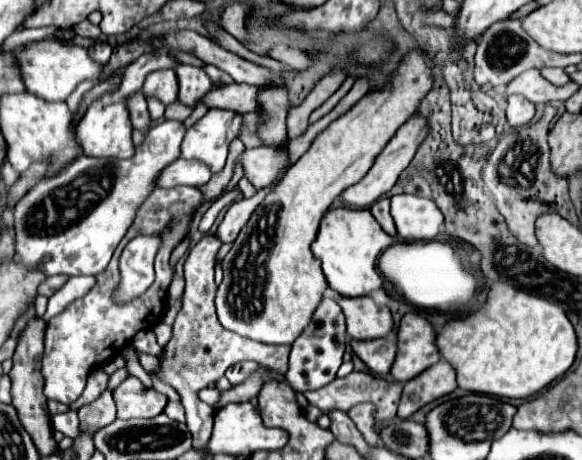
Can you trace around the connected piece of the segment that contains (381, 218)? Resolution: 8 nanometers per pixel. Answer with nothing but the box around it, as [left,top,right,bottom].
[371,196,397,236]

